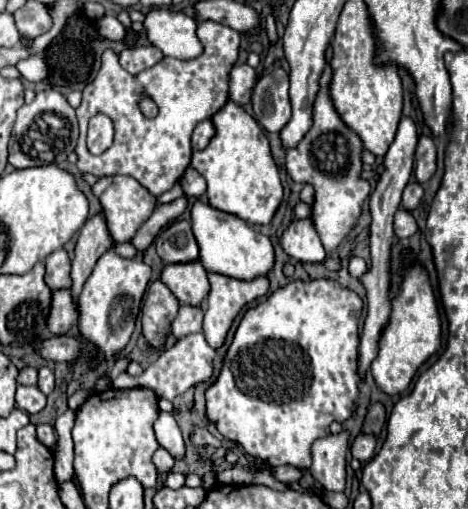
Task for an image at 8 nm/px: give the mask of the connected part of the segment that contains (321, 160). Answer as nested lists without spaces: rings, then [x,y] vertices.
[[[327,47],[325,53],[325,69],[319,77],[319,93],[313,101],[313,125],[305,133],[305,137],[299,141],[297,147],[285,149],[285,169],[287,175],[295,183],[311,183],[315,189],[315,201],[311,207],[311,221],[315,231],[321,237],[321,243],[327,253],[335,251],[341,241],[355,229],[363,201],[371,193],[371,185],[367,179],[361,177],[363,173],[363,141],[357,133],[353,133],[339,117],[333,101],[331,101],[331,57],[333,49]]]

